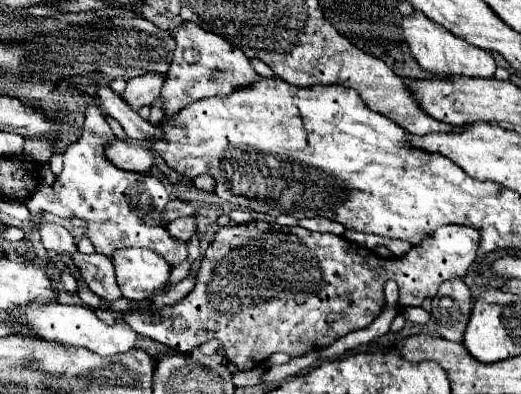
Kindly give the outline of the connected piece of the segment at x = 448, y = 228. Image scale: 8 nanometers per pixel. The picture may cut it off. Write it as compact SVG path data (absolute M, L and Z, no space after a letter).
M252 221L252 223L246 223L246 225L232 225L232 227L222 227L216 235L214 235L214 241L210 243L210 247L206 249L204 257L202 257L202 263L200 263L200 269L196 273L196 285L194 289L190 291L190 295L184 299L184 301L178 301L174 307L170 309L164 309L160 315L152 315L150 309L134 309L134 311L128 311L126 313L126 323L140 335L146 335L174 351L180 351L180 353L192 353L196 347L200 347L202 343L210 341L210 339L218 339L224 347L224 355L226 359L238 367L238 371L248 371L248 369L254 369L258 365L264 363L264 359L268 359L272 353L276 351L282 351L282 353L288 353L290 357L302 357L306 353L310 353L312 349L324 349L324 347L330 347L336 339L348 335L350 331L356 331L356 329L366 329L374 317L382 311L382 307L385 305L385 297L378 291L380 287L384 287L388 279L394 279L398 283L400 298L398 299L398 307L408 306L421 306L422 301L426 297L434 297L438 287L448 281L448 279L462 279L468 271L468 267L474 263L476 259L476 253L478 253L478 237L474 237L474 227L466 227L466 225L444 225L440 229L436 229L430 237L426 237L420 245L414 245L404 257L398 257L398 259L380 259L374 251L366 249L366 247L360 247L352 241L348 241L346 237L340 237L340 235L332 235L332 233L314 233L314 231L308 231L306 229L306 235L294 235L290 229L284 231L282 227L268 227L260 221Z

